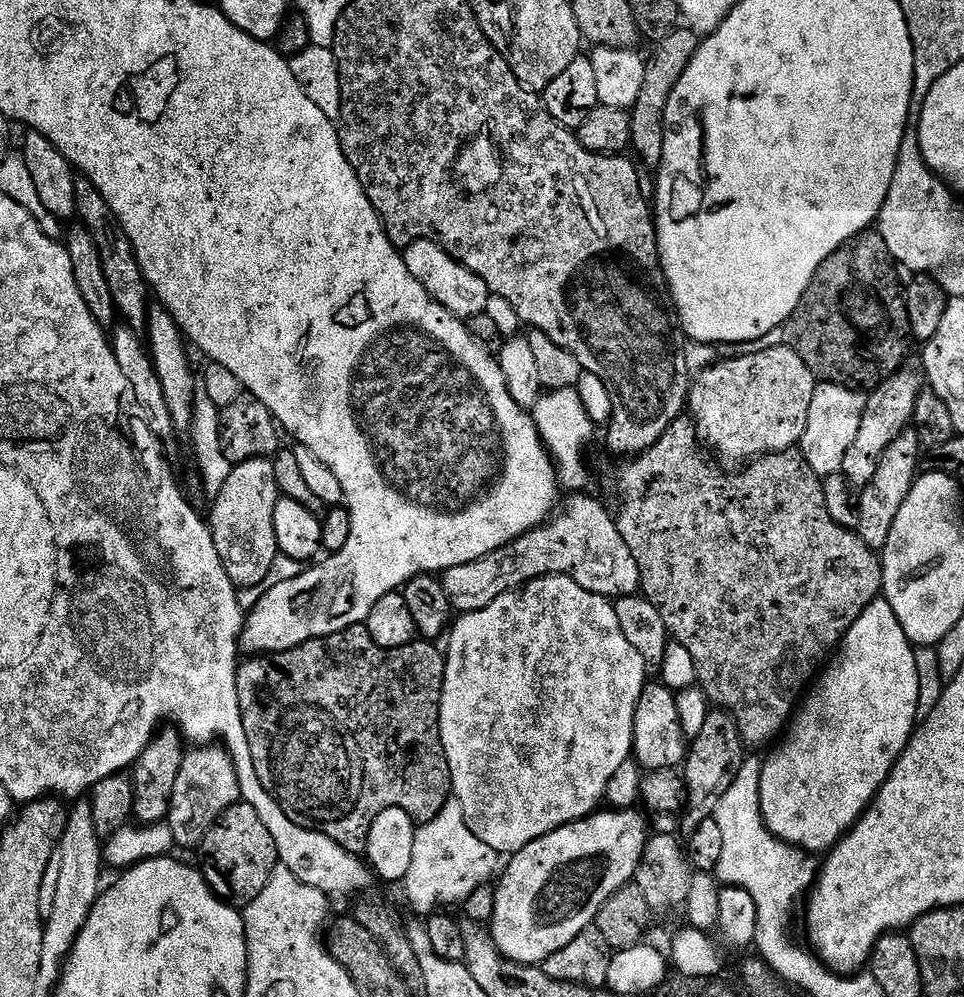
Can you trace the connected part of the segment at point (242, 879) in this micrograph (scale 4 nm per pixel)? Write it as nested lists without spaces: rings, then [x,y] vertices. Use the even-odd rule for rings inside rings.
[[[243,802],[230,806],[217,818],[216,825],[201,842],[198,855],[201,864],[199,867],[206,883],[221,900],[236,906],[246,906],[258,898],[258,894],[266,890],[270,874],[274,874],[276,865],[280,863],[280,855],[274,846],[274,838],[270,838],[270,830],[266,830],[254,806]]]

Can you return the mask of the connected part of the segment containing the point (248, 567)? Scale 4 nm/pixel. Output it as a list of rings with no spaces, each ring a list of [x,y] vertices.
[[[254,458],[232,466],[230,478],[226,478],[226,486],[211,501],[212,516],[210,527],[214,546],[218,546],[218,558],[222,558],[222,566],[226,566],[226,574],[230,574],[233,584],[237,586],[259,586],[262,578],[270,574],[270,566],[274,566],[274,558],[278,555],[274,538],[274,506],[282,499],[276,479],[274,466],[268,458]]]

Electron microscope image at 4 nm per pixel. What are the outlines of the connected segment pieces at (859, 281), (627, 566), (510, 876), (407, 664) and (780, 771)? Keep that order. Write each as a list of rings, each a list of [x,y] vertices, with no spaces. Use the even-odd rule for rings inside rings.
[[[869,230],[847,240],[822,262],[822,266],[818,266],[806,294],[802,294],[794,314],[783,327],[784,343],[796,351],[806,366],[810,366],[817,381],[871,390],[905,367],[908,343],[913,343],[914,337],[904,301],[905,289],[898,280],[896,265],[879,231]]]
[[[569,495],[558,515],[539,528],[474,562],[446,569],[442,573],[442,583],[452,599],[453,609],[460,614],[477,612],[490,606],[494,598],[502,598],[502,594],[514,592],[543,576],[568,576],[578,582],[582,590],[590,590],[599,596],[619,598],[637,595],[640,592],[638,562],[634,562],[634,554],[630,554],[630,546],[622,542],[616,516],[588,495]]]
[[[636,808],[597,810],[582,820],[576,820],[572,824],[562,826],[558,830],[554,830],[534,842],[530,842],[530,846],[526,846],[520,852],[515,853],[515,855],[509,859],[512,861],[509,862],[508,869],[504,872],[504,877],[502,877],[503,872],[499,877],[499,880],[501,879],[500,884],[497,883],[495,885],[496,901],[494,902],[494,916],[490,923],[490,935],[498,946],[500,953],[502,953],[507,960],[512,960],[516,964],[540,966],[543,965],[546,958],[550,958],[550,954],[558,954],[558,950],[562,950],[562,946],[568,945],[573,938],[578,938],[578,934],[582,934],[582,930],[593,927],[596,922],[596,915],[602,910],[602,906],[606,906],[608,899],[618,890],[622,890],[627,884],[635,881],[636,872],[640,869],[640,863],[642,862],[644,847],[648,845],[649,835],[650,824],[643,811],[637,810]]]
[[[367,623],[355,624],[346,630],[338,630],[338,634],[323,636],[305,644],[294,646],[285,652],[269,652],[256,654],[248,661],[241,663],[236,669],[236,685],[238,686],[238,706],[242,710],[242,726],[246,726],[246,742],[250,742],[250,754],[254,754],[254,770],[258,770],[258,782],[286,810],[286,814],[298,826],[315,828],[324,832],[338,846],[348,852],[357,854],[365,851],[370,834],[370,826],[382,810],[401,808],[410,814],[417,825],[429,824],[431,820],[446,806],[453,795],[450,778],[450,762],[446,762],[446,750],[440,737],[440,703],[444,689],[445,653],[436,649],[435,643],[417,638],[406,646],[383,648],[370,638]]]
[[[877,598],[850,626],[838,651],[803,697],[786,735],[771,749],[768,761],[763,761],[760,805],[766,826],[778,839],[809,854],[824,854],[835,848],[879,794],[917,727],[916,648],[906,638],[906,630],[902,630],[894,610],[890,610],[890,602]]]

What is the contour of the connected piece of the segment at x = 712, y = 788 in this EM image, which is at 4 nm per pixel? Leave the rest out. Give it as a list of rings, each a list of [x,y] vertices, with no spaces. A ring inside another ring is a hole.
[[[728,710],[709,711],[706,723],[696,736],[691,737],[687,756],[684,757],[682,775],[684,789],[688,791],[688,801],[684,803],[684,814],[678,820],[678,832],[687,838],[702,826],[702,822],[713,819],[718,810],[718,802],[730,790],[730,782],[738,778],[738,770],[746,759],[746,745],[738,730],[738,722]]]

